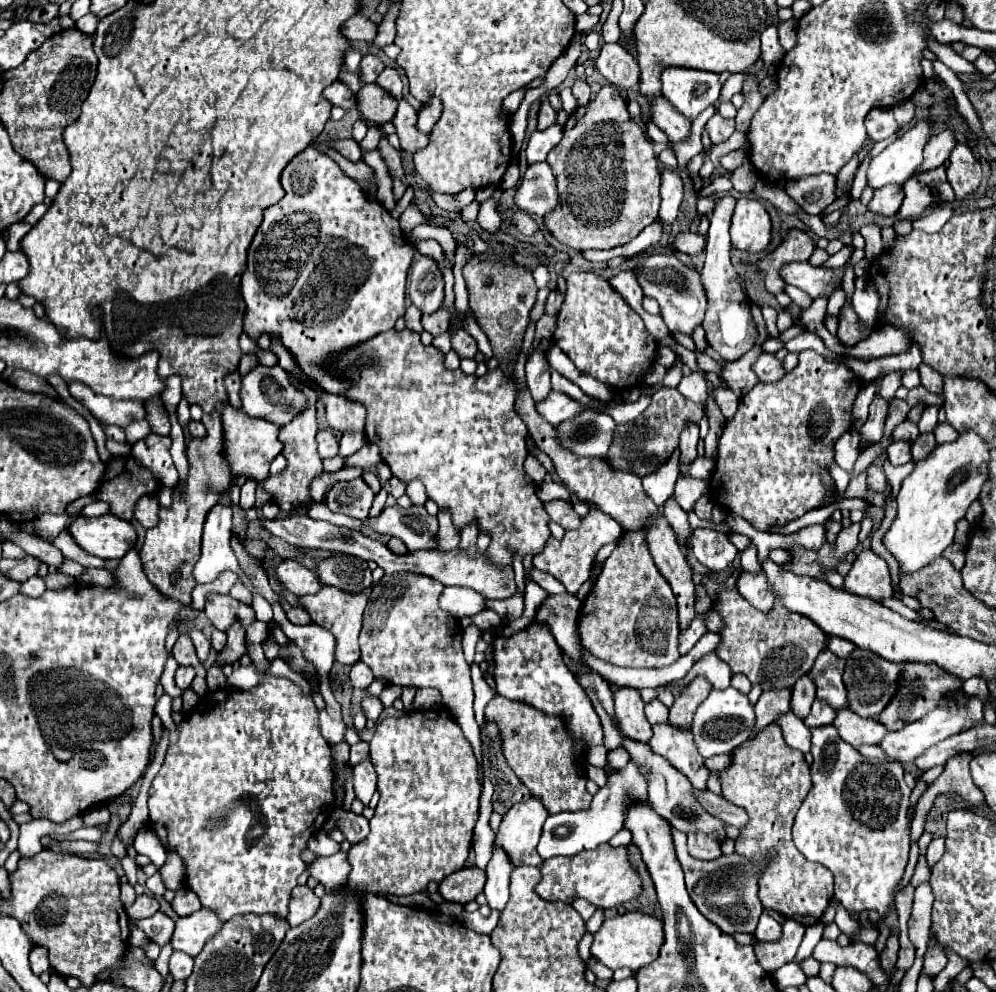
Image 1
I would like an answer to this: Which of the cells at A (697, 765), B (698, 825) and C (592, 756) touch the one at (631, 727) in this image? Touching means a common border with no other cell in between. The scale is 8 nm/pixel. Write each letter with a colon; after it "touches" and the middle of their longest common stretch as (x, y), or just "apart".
A: touches (652, 734)
B: touches (636, 740)
C: apart

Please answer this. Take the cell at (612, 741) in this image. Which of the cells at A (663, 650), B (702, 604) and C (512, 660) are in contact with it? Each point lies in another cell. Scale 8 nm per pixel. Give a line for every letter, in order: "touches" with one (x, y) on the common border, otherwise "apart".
A: apart
B: apart
C: touches (597, 715)

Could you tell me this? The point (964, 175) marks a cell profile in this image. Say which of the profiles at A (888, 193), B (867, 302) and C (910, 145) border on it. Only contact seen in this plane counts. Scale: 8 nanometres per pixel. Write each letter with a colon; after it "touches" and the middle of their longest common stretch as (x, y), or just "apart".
A: apart
B: apart
C: apart

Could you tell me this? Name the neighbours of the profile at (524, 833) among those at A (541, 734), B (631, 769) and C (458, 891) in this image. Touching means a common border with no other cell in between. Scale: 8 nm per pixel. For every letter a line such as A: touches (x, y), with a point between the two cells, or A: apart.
A: touches (541, 804)
B: touches (539, 839)
C: apart

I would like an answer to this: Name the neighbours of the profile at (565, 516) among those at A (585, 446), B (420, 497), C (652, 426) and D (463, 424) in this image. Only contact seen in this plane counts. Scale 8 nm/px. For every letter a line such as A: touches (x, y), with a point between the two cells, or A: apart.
A: apart
B: apart
C: apart
D: touches (546, 512)

